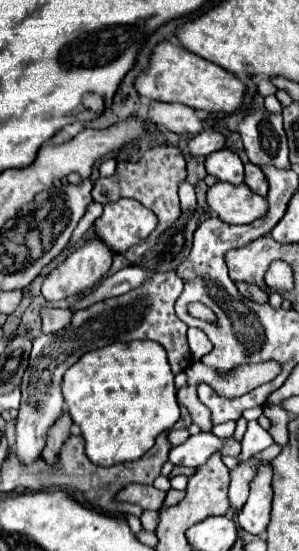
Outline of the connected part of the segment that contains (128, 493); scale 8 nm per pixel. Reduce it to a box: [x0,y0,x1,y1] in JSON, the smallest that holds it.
[116,483,166,511]

